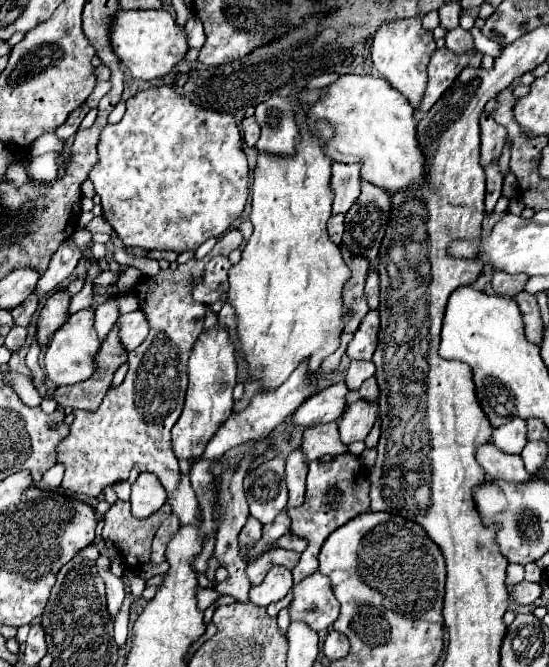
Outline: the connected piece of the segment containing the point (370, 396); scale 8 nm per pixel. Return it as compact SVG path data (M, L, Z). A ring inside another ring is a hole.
M368 378L368 382L364 382L364 386L358 390L358 394L366 400L376 400L378 398L378 384L376 384L376 378Z

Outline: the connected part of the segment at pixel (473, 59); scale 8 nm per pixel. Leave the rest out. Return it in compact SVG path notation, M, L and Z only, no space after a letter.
M438 48L432 54L430 66L428 66L428 86L426 86L426 92L422 96L422 102L420 102L418 110L422 114L426 114L436 104L436 100L442 96L442 92L462 72L462 68L480 66L480 58L482 58L480 52L468 54L468 56L456 56L448 48Z

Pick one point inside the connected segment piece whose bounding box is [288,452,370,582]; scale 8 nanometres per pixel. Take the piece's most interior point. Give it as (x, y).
(330, 502)

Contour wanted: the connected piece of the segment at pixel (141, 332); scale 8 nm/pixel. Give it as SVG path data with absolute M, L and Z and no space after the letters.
M142 310L122 314L118 318L118 326L120 326L120 340L122 344L126 344L126 350L138 348L138 344L148 336L148 320Z

